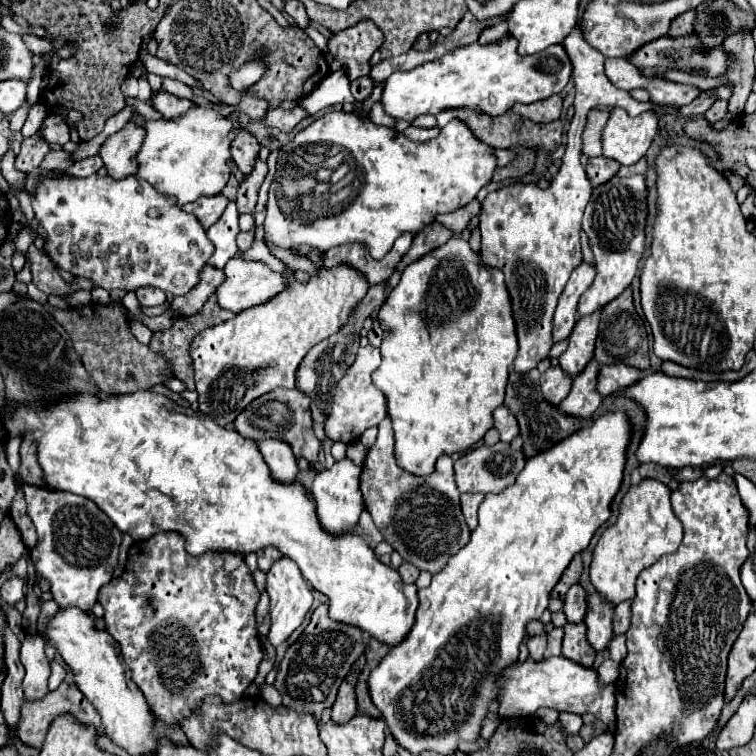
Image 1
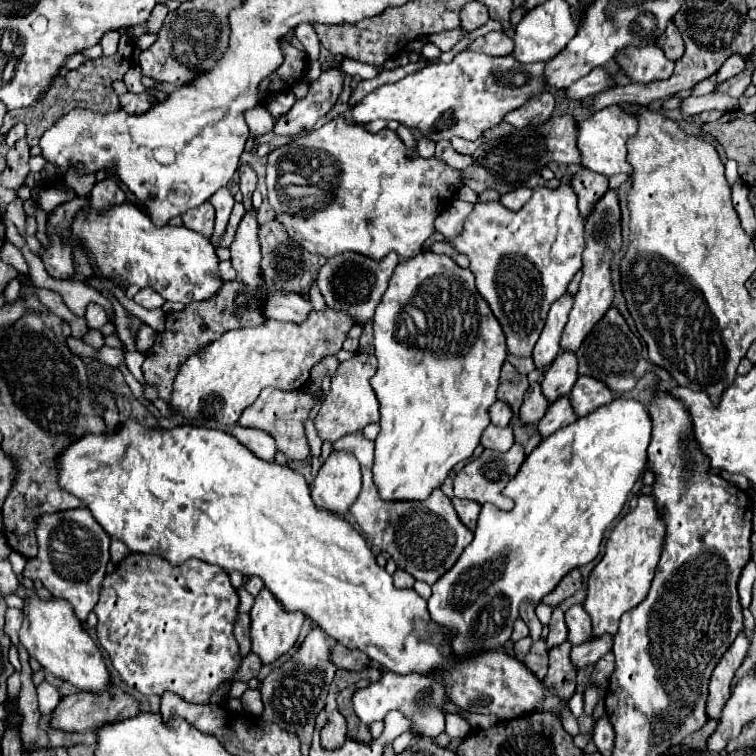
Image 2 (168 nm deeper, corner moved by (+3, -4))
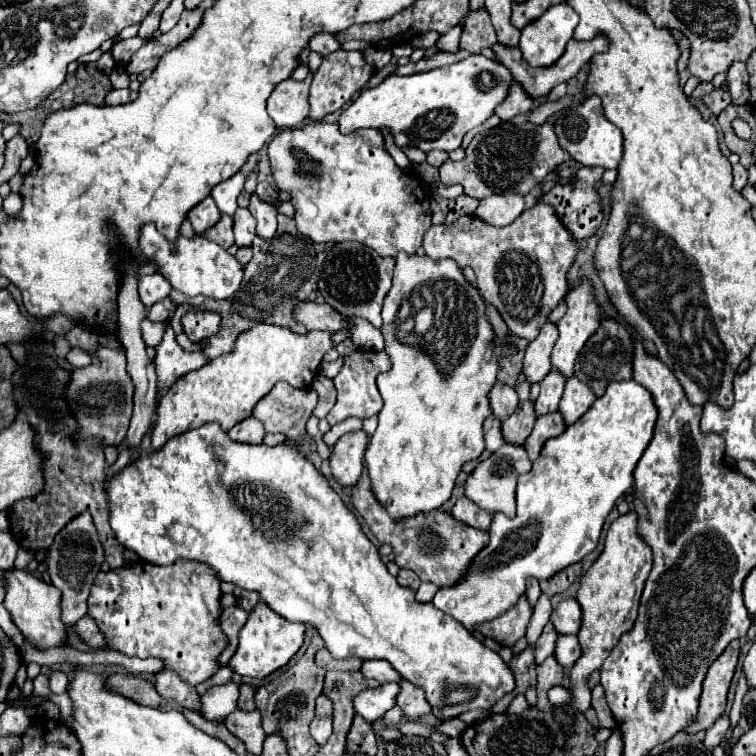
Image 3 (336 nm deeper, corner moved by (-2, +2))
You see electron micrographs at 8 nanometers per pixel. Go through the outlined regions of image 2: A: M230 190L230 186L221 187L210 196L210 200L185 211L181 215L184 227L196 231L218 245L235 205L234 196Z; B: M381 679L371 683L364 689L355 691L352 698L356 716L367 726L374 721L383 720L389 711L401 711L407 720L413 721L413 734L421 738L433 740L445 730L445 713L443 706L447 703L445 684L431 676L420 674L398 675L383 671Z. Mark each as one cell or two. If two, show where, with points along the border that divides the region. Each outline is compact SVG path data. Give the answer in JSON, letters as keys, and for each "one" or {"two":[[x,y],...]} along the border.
{"A":{"two":[[210,200],[209,202],[214,209],[214,226],[211,238]]},"B":"one"}

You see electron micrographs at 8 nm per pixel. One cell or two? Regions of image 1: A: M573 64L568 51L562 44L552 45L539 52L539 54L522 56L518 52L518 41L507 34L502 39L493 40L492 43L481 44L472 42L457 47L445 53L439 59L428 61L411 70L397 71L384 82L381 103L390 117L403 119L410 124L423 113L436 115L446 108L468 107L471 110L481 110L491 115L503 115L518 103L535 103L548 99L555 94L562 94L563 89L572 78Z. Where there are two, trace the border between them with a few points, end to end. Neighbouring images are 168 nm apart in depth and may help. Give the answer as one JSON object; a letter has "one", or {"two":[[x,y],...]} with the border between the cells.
{"A":"one"}

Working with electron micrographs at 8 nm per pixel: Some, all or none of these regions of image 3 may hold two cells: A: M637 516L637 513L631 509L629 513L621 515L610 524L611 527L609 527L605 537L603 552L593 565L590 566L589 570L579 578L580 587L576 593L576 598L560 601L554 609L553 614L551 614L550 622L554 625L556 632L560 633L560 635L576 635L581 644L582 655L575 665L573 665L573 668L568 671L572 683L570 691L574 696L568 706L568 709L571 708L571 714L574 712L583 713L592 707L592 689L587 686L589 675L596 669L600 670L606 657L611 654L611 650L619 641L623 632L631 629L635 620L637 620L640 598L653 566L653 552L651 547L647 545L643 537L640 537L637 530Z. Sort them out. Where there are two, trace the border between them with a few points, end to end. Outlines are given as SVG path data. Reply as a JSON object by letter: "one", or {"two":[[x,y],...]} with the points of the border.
{"A":{"two":[[576,598],[580,604],[582,618],[576,632],[577,635]]}}

